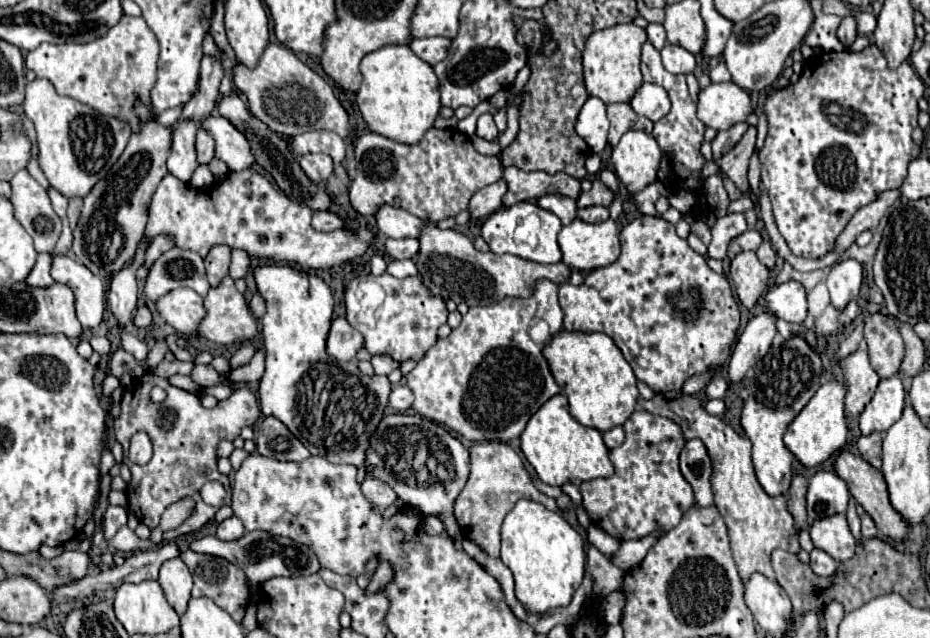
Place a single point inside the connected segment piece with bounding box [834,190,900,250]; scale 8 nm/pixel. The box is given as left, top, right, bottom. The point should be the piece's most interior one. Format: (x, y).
(867, 218)

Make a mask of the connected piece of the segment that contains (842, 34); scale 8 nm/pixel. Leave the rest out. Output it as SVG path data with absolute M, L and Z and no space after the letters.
M852 16L842 18L842 22L836 30L836 36L844 46L852 46L852 42L856 40L856 20Z

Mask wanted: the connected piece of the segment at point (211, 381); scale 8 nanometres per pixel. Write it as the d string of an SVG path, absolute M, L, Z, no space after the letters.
M194 364L192 372L190 372L190 378L192 378L198 386L202 386L202 388L206 388L206 386L216 386L216 384L220 382L220 374L218 374L212 366L200 366L200 364Z

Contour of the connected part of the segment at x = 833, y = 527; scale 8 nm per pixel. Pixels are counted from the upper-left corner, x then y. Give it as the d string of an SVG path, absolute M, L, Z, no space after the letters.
M842 514L814 522L810 526L810 536L814 546L828 552L836 562L848 562L856 552L856 540Z

